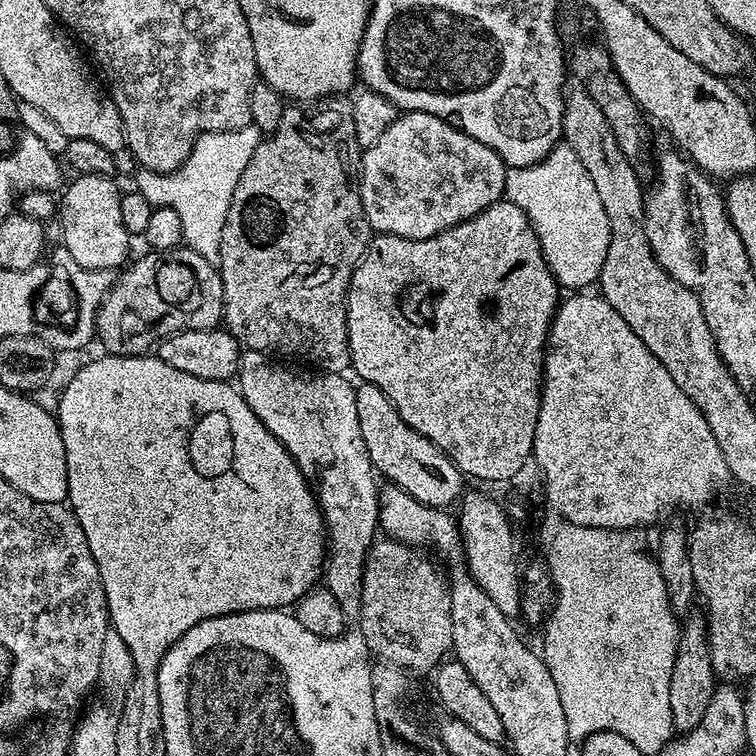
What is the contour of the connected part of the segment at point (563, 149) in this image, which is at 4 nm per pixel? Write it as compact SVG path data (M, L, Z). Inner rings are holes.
M557 144L549 156L536 164L508 168L504 196L530 218L548 269L561 289L584 290L587 284L595 285L599 281L606 250L610 250L610 218L606 218L606 210L602 210L602 198L598 198L586 166L578 162L569 144Z

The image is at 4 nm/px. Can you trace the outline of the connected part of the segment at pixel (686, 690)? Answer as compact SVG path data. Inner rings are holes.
M689 615L681 623L677 633L674 667L670 674L669 701L673 729L679 733L689 732L701 724L713 690L716 675L709 652L707 619L703 616Z

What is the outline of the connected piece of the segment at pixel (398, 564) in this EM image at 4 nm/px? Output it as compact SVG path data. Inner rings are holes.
M391 538L377 539L369 549L361 579L361 614L358 627L369 653L377 661L393 664L412 674L431 673L452 652L450 585L445 573L441 569L439 572L435 563L437 561L421 549Z

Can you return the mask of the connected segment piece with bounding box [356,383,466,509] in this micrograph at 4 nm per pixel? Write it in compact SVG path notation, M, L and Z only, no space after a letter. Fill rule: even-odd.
M361 383L356 388L359 429L362 430L363 441L366 442L367 453L373 469L390 484L396 484L406 494L418 498L431 508L447 509L448 504L455 505L465 491L466 477L459 472L456 463L447 456L430 438L418 434L398 414L398 410L390 402L382 390L373 384Z

